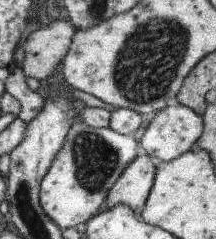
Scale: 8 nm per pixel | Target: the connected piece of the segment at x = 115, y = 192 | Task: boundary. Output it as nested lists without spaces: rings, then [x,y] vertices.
[[[139,155],[130,161],[109,188],[103,209],[123,204],[139,217],[152,186],[154,171],[155,167],[148,161],[147,155]]]

